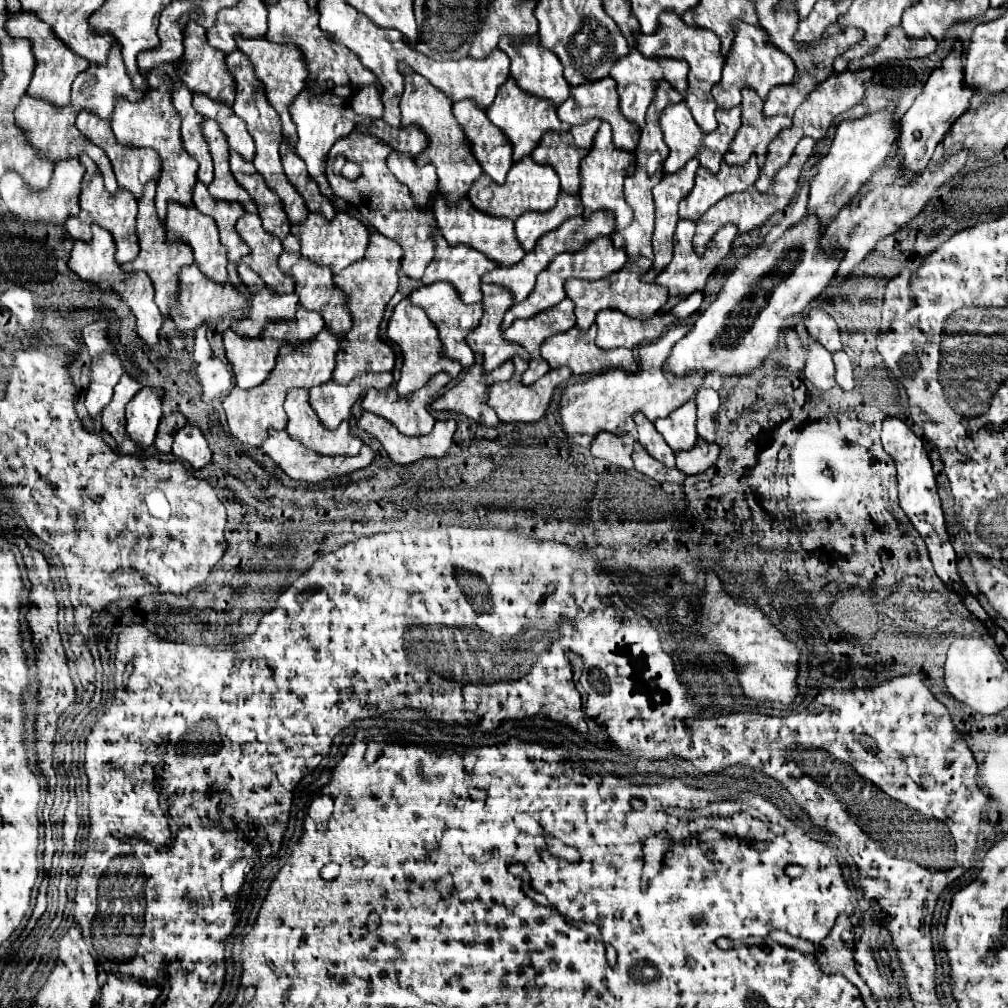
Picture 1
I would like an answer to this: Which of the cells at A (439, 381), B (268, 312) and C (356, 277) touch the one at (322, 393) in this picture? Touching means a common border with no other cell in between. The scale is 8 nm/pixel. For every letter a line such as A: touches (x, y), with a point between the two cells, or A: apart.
A: touches (379, 389)
B: apart
C: touches (359, 374)

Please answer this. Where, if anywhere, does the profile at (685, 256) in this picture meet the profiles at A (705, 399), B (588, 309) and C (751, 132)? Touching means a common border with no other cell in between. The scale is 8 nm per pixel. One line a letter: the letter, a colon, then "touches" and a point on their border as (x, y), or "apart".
A: apart
B: touches (668, 292)
C: apart

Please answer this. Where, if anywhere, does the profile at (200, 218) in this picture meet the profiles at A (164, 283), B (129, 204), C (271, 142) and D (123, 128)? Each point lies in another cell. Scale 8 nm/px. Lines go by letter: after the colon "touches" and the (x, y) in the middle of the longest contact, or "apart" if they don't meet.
A: touches (180, 239)
B: apart
C: apart
D: touches (171, 202)

